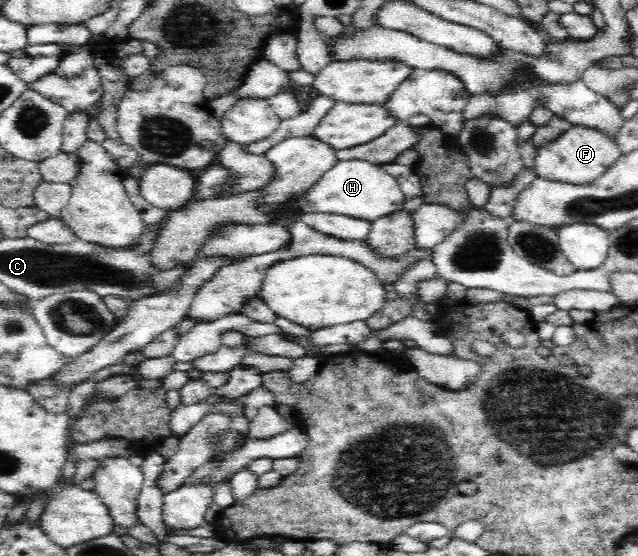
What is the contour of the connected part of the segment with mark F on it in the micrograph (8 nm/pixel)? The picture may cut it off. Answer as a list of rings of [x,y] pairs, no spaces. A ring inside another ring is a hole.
[[[571,125],[566,133],[562,133],[560,139],[537,150],[535,173],[538,178],[546,181],[587,187],[604,175],[620,159],[620,156],[622,152],[614,139],[609,139],[595,129]]]

